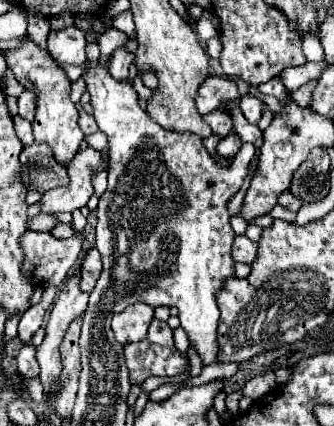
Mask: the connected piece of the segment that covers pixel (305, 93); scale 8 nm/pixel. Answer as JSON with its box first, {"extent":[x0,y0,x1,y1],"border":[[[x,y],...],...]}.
{"extent":[291,79,317,107],"border":[[[313,79],[311,83],[307,83],[305,87],[299,87],[297,91],[293,91],[293,93],[291,93],[291,99],[293,99],[299,107],[309,107],[309,103],[311,103],[311,95],[313,95],[315,85],[317,85],[317,79]]]}

